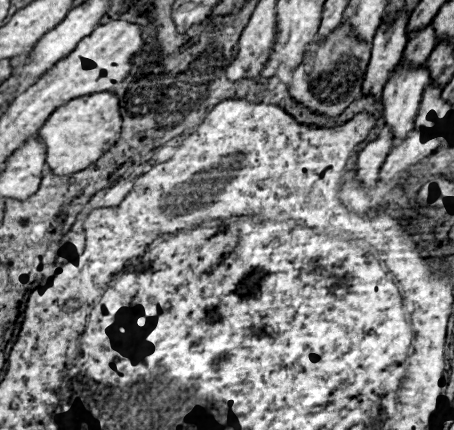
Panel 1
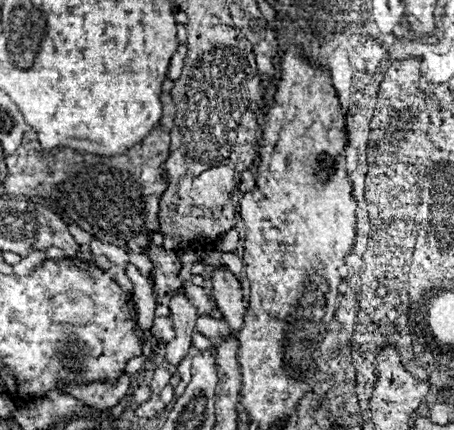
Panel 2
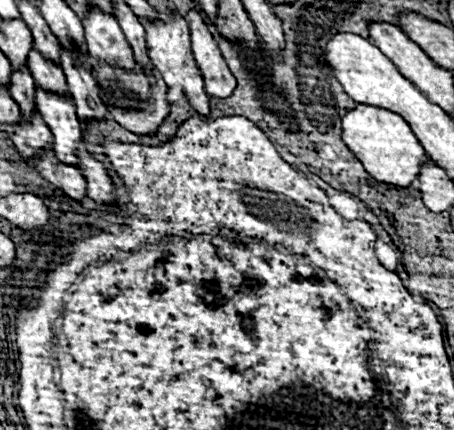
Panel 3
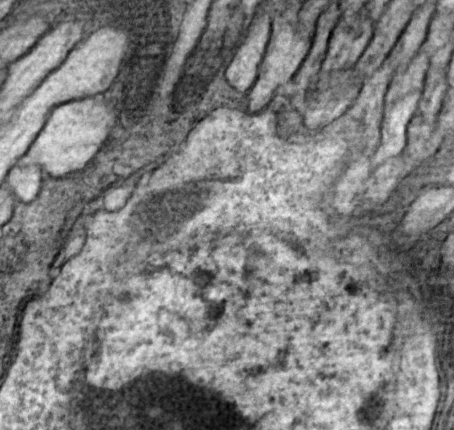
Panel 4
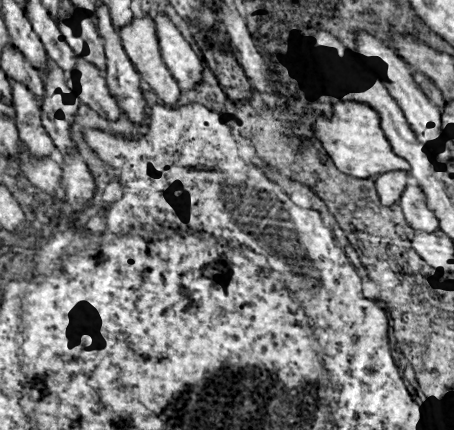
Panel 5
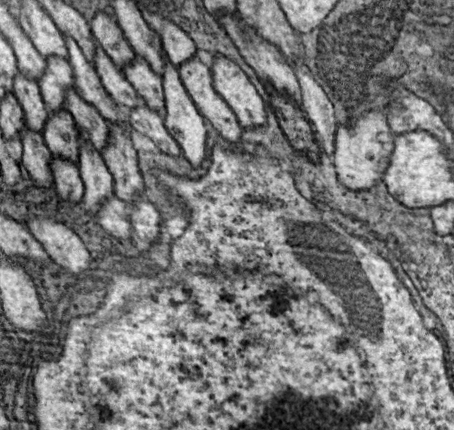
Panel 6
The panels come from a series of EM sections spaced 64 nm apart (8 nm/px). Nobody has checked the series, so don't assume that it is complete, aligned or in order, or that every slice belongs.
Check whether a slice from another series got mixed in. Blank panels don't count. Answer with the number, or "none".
2

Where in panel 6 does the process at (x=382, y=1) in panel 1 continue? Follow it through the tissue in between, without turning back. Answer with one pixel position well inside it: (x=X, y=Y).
(x=149, y=85)

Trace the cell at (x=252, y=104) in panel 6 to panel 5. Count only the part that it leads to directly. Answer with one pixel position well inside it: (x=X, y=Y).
(x=184, y=65)

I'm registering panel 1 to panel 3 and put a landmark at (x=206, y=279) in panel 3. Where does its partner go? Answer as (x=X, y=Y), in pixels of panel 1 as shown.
(x=254, y=269)

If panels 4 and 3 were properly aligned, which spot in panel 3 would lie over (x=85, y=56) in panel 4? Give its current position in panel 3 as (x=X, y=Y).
(x=375, y=67)

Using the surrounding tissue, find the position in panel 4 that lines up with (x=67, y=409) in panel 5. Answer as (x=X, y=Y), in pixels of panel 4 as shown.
(x=338, y=425)

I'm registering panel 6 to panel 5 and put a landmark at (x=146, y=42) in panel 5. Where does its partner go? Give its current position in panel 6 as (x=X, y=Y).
(x=203, y=71)

